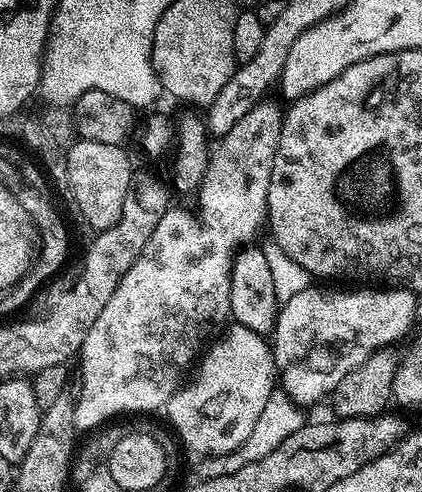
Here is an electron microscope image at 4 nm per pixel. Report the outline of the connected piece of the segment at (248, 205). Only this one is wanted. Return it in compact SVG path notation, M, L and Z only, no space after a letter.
M271 97L264 98L229 133L222 135L210 152L208 167L197 190L199 215L175 206L166 211L161 221L157 221L157 229L153 229L153 237L149 237L141 257L133 261L129 273L113 289L113 297L101 309L101 317L93 321L93 329L89 329L83 342L79 395L75 399L75 425L80 432L94 432L106 424L103 423L106 419L126 411L166 408L172 393L181 386L183 370L200 358L212 336L231 319L231 267L237 252L248 246L259 230L264 230L269 177L281 141L284 114L284 108L279 108Z

